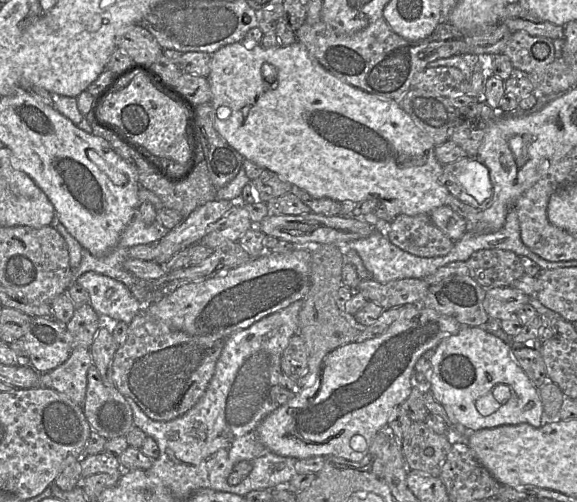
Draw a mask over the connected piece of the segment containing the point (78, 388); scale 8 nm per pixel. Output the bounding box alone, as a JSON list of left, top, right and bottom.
[40,348,93,406]

